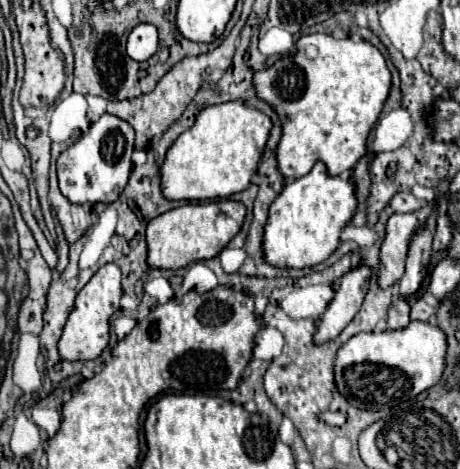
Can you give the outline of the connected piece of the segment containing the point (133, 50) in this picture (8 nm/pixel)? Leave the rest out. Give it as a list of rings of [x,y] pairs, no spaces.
[[[140,23],[128,37],[128,55],[136,62],[151,58],[158,49],[158,30],[154,25]]]

